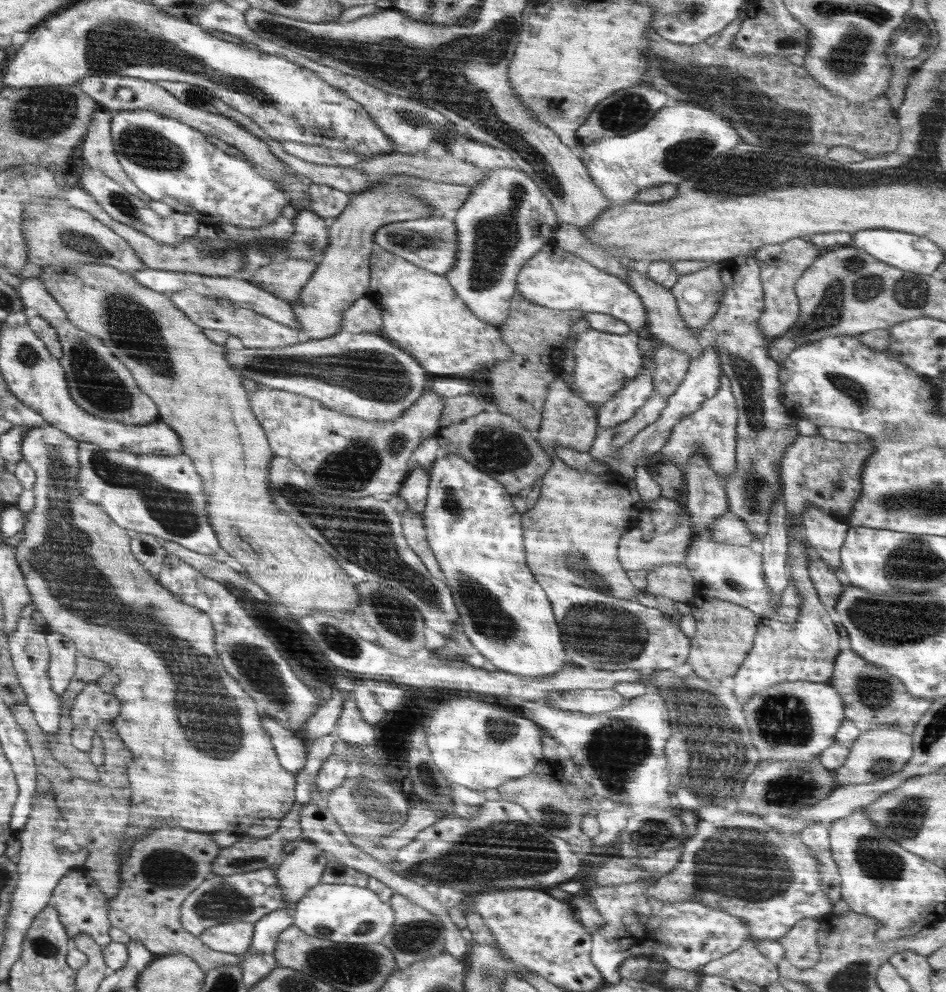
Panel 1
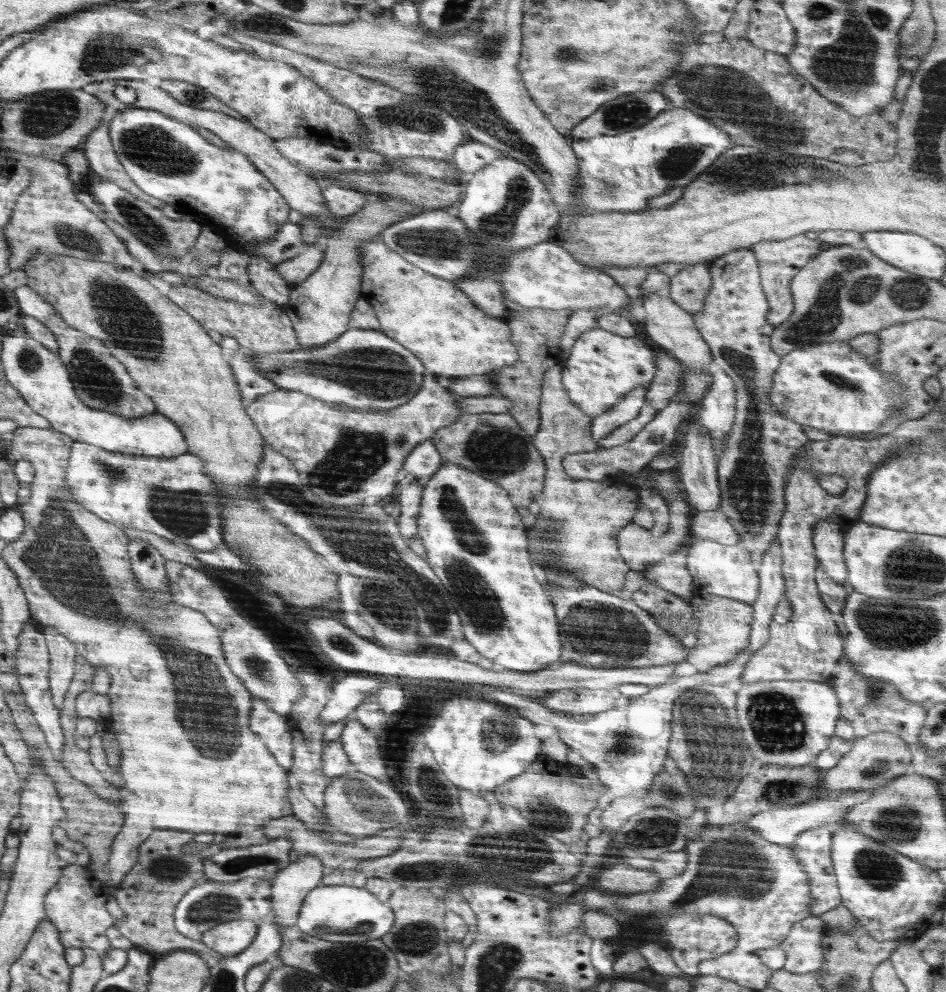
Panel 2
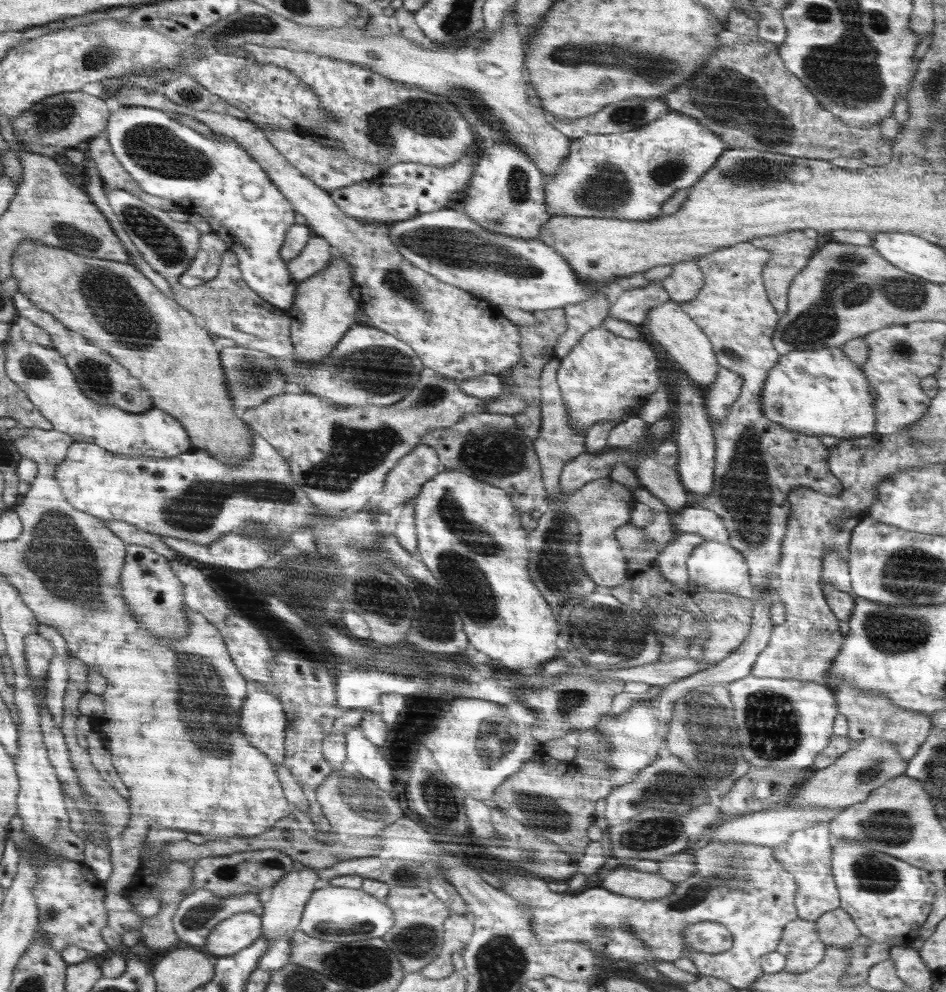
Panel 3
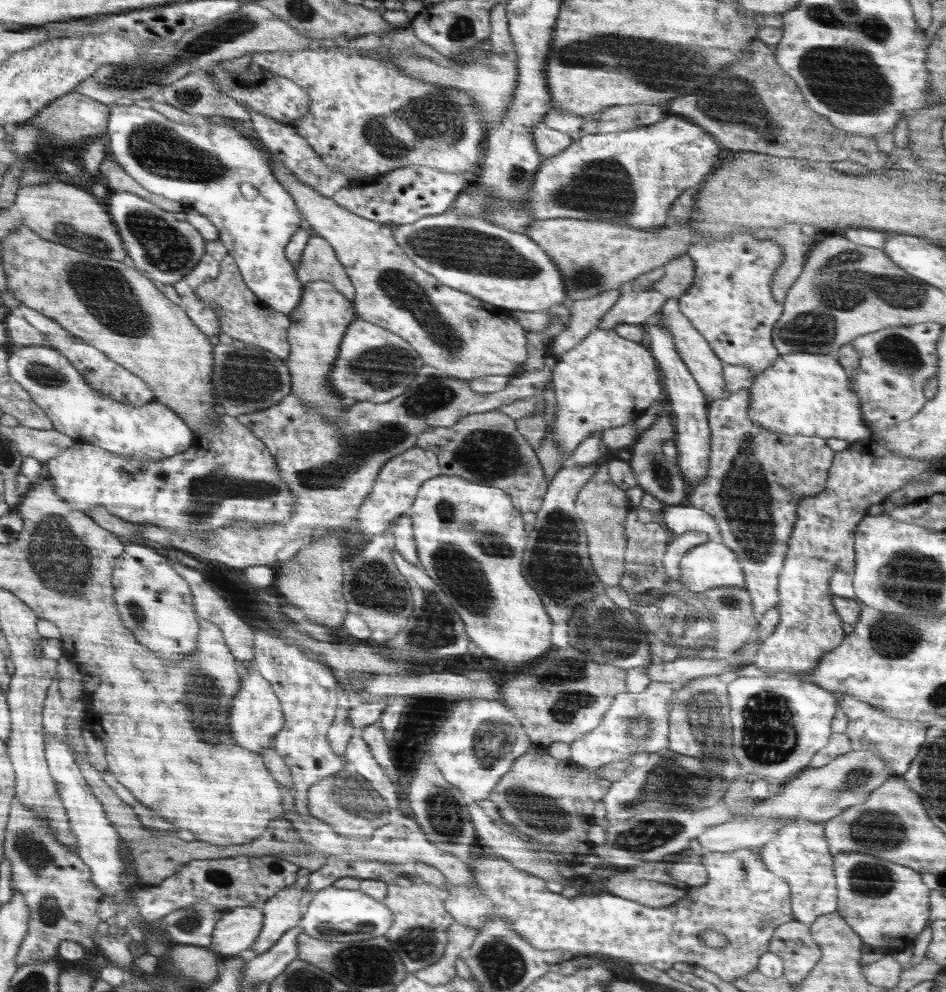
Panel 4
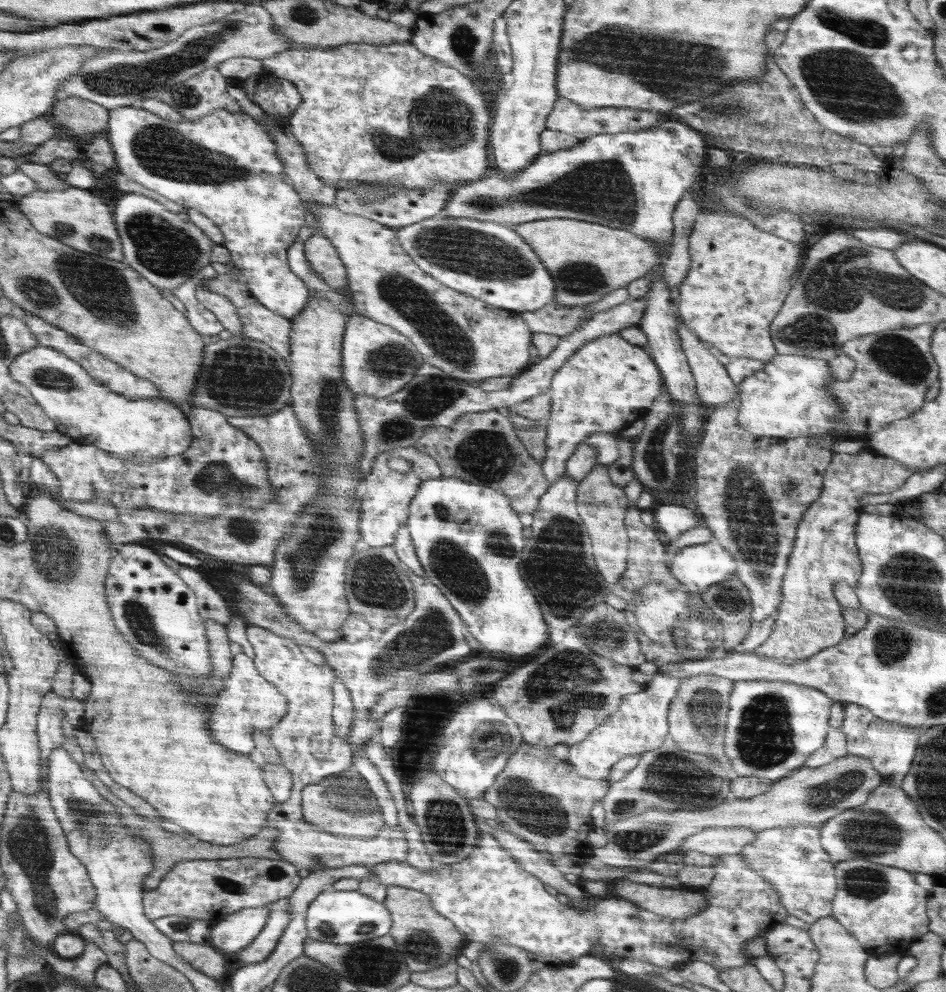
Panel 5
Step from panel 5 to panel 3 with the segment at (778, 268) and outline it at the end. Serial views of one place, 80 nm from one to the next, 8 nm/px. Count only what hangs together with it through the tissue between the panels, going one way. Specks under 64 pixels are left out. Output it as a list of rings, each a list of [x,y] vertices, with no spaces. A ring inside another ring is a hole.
[[[750,241],[744,243],[734,244],[732,247],[722,248],[716,252],[712,252],[708,255],[702,255],[696,259],[696,264],[698,268],[703,272],[704,275],[704,287],[700,289],[700,293],[696,295],[696,299],[690,301],[690,303],[680,304],[682,310],[692,317],[692,320],[696,323],[696,326],[708,337],[710,340],[713,352],[717,359],[717,364],[721,368],[726,368],[728,371],[737,372],[743,378],[741,380],[741,389],[737,399],[734,404],[729,408],[729,413],[726,418],[719,420],[719,422],[710,422],[713,431],[714,438],[716,439],[715,445],[715,469],[714,469],[714,484],[712,485],[712,492],[708,494],[708,497],[698,497],[698,499],[693,499],[685,508],[677,510],[677,512],[671,512],[672,516],[672,526],[674,526],[674,533],[694,533],[703,536],[705,540],[717,540],[721,543],[728,543],[732,545],[744,558],[746,559],[746,564],[748,565],[748,570],[750,573],[750,580],[755,590],[754,599],[767,589],[767,586],[772,584],[772,580],[776,577],[777,566],[781,557],[781,544],[784,538],[784,533],[786,532],[786,523],[788,517],[790,516],[790,502],[788,501],[788,496],[792,489],[798,487],[811,488],[816,492],[821,492],[828,494],[829,496],[836,496],[842,492],[842,483],[834,476],[828,468],[827,456],[829,453],[829,447],[826,447],[820,442],[818,435],[808,436],[806,433],[796,432],[793,430],[788,430],[784,428],[781,424],[776,421],[771,421],[763,411],[763,406],[761,403],[761,392],[763,391],[763,384],[765,378],[768,376],[770,370],[778,363],[778,358],[781,356],[776,349],[773,347],[772,335],[774,334],[776,325],[780,319],[777,315],[776,309],[772,306],[772,303],[768,301],[768,294],[766,293],[766,288],[764,287],[764,280],[762,280],[762,269],[766,266],[766,262],[770,260],[770,253],[768,250],[762,248],[754,247]]]

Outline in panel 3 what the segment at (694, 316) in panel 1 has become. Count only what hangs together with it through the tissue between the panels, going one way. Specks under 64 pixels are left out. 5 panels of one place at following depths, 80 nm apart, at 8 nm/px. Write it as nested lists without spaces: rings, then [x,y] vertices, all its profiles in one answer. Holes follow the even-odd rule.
[[[696,261],[682,262],[672,265],[673,271],[666,277],[658,280],[666,290],[669,301],[690,303],[696,299],[700,289],[704,287],[704,275],[698,268]]]

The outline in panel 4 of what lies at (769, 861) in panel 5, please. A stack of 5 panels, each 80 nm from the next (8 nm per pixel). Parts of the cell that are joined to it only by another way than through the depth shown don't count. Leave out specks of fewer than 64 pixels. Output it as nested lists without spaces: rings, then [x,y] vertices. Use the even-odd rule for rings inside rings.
[[[796,820],[777,832],[776,840],[772,839],[757,853],[769,871],[788,882],[793,918],[811,925],[818,917],[832,914],[837,909],[833,862],[828,852],[828,842],[824,840],[824,824]]]

